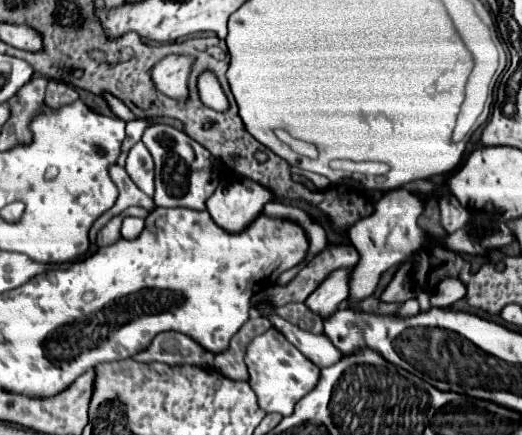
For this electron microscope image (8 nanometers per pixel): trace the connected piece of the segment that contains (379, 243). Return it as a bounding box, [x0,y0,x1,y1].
[348,188,424,312]

